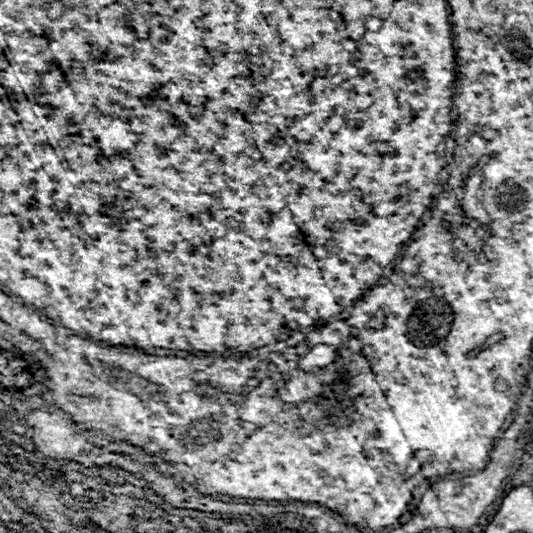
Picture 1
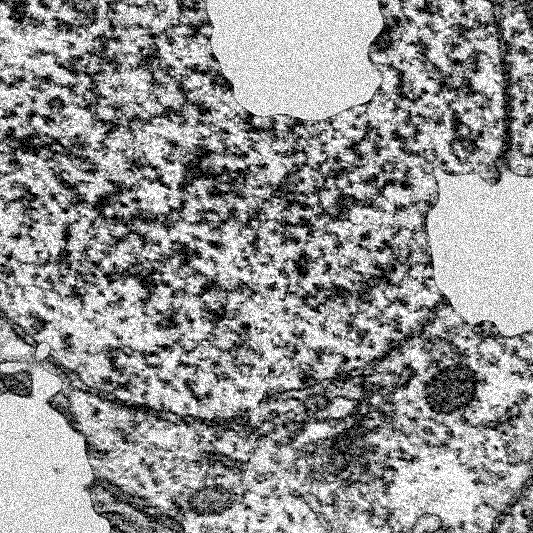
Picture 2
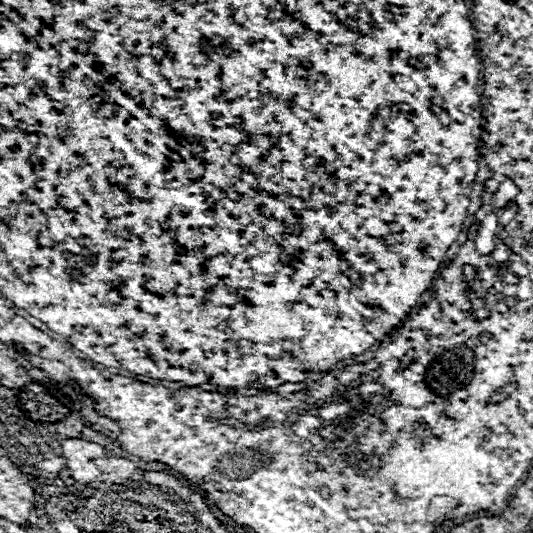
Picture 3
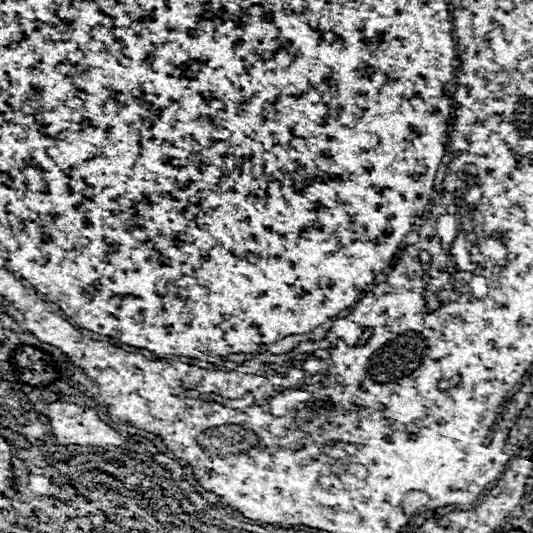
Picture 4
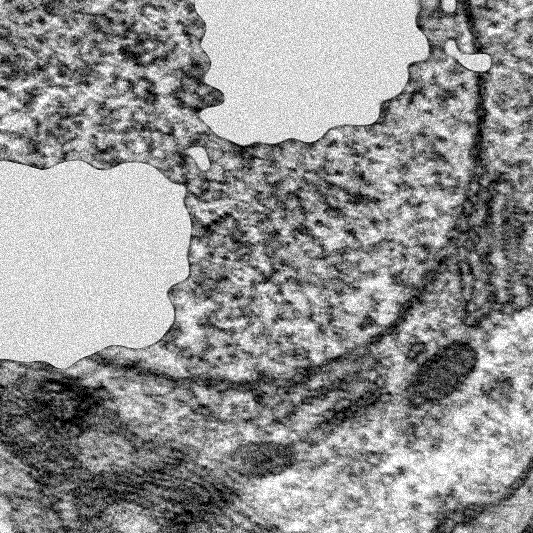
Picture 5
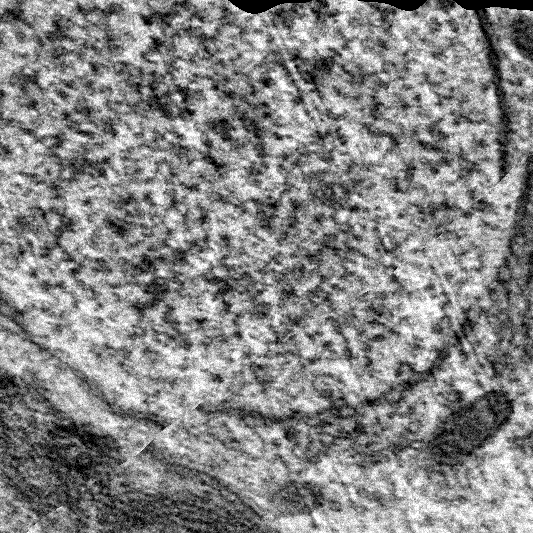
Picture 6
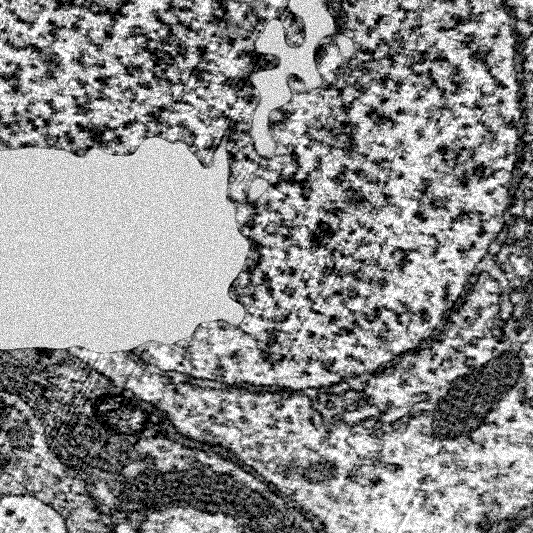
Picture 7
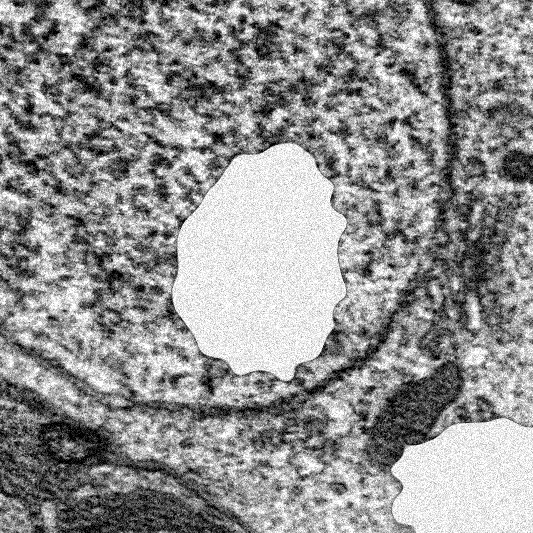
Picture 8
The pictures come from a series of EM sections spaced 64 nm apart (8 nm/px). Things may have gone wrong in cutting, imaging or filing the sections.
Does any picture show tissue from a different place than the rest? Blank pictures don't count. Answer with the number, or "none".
none

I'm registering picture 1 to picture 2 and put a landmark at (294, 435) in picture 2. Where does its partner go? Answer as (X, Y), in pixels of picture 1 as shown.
(279, 387)

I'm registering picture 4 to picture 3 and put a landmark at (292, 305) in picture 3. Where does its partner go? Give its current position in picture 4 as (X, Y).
(249, 278)

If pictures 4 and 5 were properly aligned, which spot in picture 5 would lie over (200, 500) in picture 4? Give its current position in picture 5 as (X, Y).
(229, 522)

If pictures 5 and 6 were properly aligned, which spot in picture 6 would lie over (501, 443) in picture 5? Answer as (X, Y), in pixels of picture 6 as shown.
(530, 497)

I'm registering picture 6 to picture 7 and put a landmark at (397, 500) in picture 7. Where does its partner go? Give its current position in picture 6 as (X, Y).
(379, 529)

